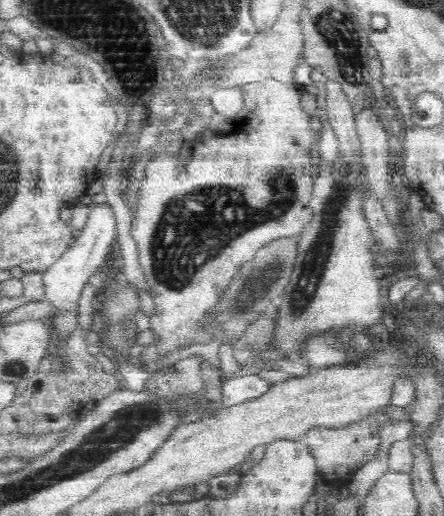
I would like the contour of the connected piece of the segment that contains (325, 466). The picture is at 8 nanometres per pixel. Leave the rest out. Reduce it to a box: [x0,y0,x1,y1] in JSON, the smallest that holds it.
[299,412,393,479]

